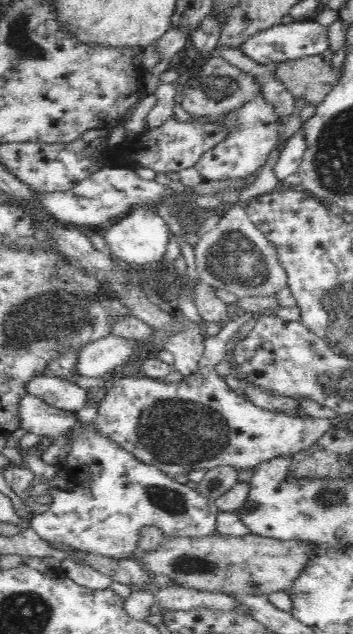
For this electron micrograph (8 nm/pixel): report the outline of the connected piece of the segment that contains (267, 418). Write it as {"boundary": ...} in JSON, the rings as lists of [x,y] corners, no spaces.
{"boundary":[[[245,311],[243,316],[221,329],[218,335],[206,338],[198,369],[178,383],[148,376],[111,377],[105,383],[107,391],[92,422],[96,431],[146,463],[146,466],[155,466],[172,479],[217,466],[254,471],[262,461],[293,456],[314,445],[323,433],[333,427],[330,419],[270,411],[254,405],[234,391],[230,393],[233,401],[230,405],[212,405],[218,401],[218,397],[222,399],[228,395],[229,387],[214,368],[228,353],[225,352],[228,340],[249,320],[259,318],[253,312]]]}

